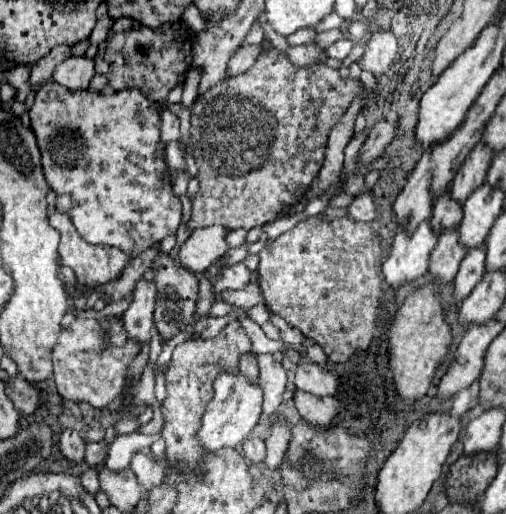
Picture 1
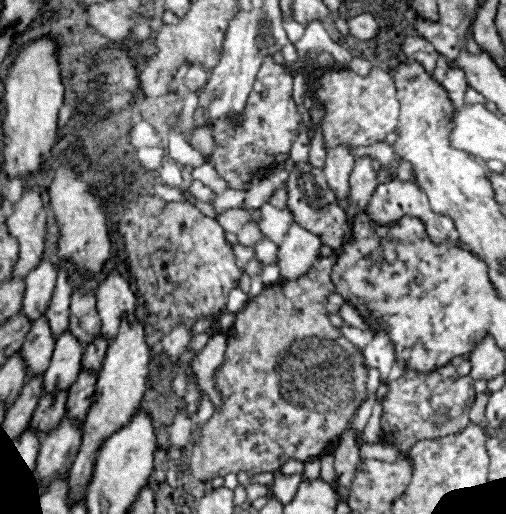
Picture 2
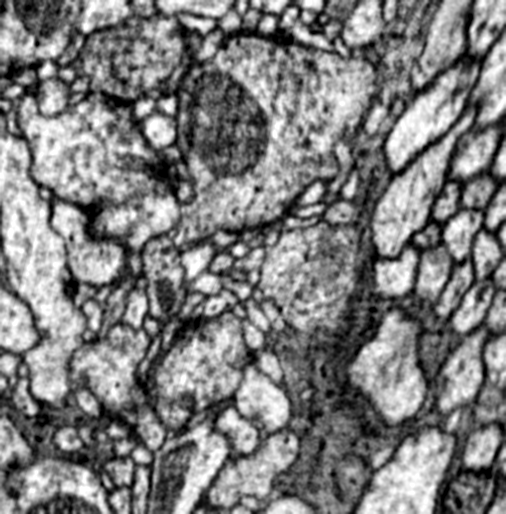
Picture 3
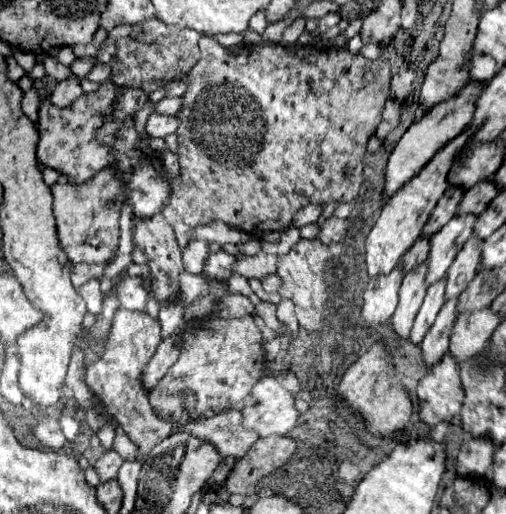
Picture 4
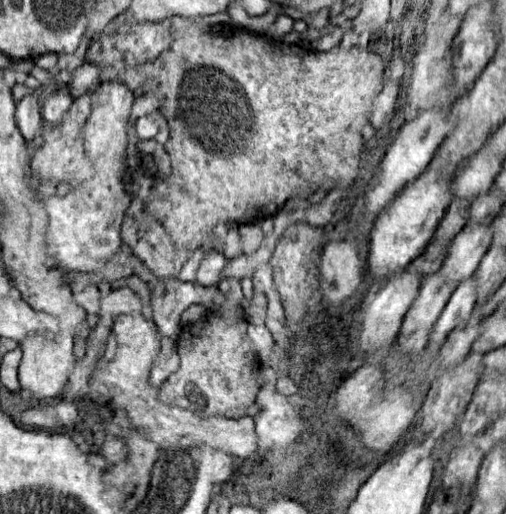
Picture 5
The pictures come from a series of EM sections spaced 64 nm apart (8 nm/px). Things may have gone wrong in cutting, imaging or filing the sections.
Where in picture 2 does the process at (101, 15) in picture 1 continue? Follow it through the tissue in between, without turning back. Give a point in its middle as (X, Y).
(476, 409)

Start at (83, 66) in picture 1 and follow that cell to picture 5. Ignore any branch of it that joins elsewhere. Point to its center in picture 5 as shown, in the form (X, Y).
(55, 108)

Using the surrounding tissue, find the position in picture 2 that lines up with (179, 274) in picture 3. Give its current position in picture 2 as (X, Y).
(309, 223)

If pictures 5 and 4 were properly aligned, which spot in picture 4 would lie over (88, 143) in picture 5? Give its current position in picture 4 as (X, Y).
(95, 133)

